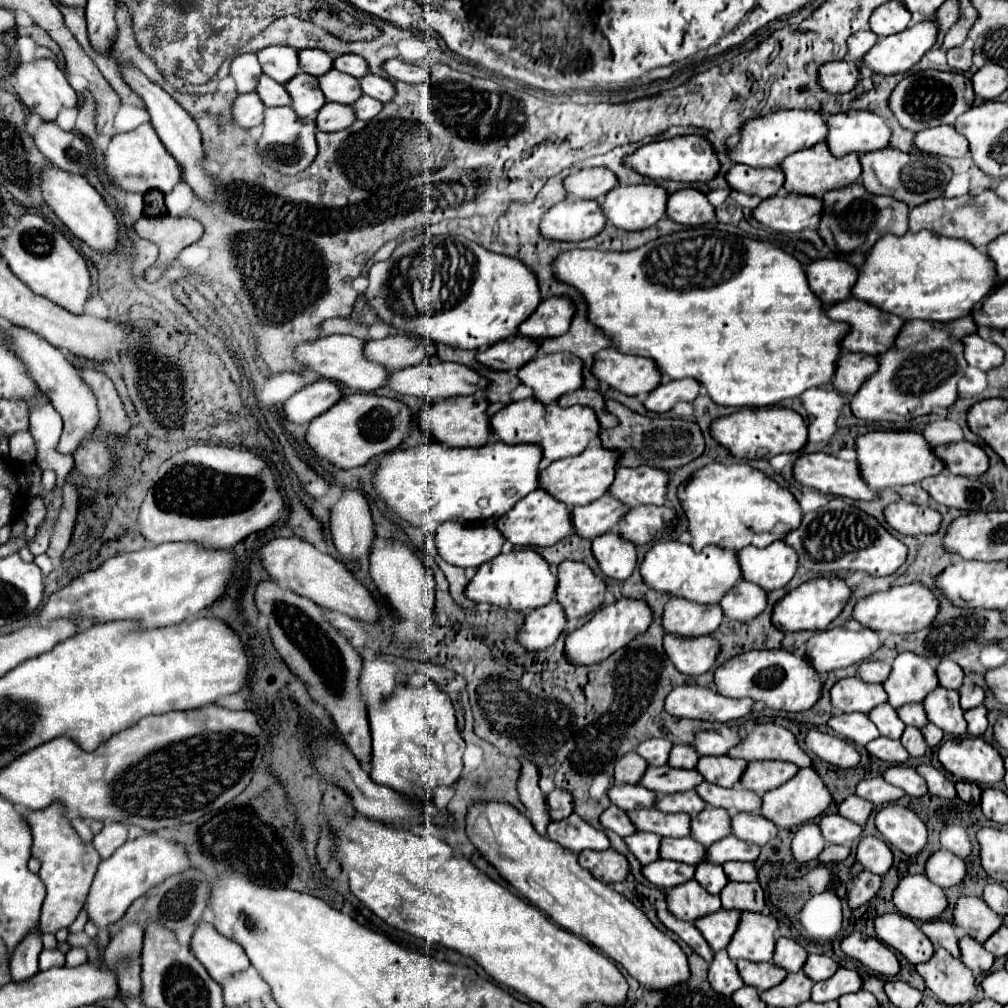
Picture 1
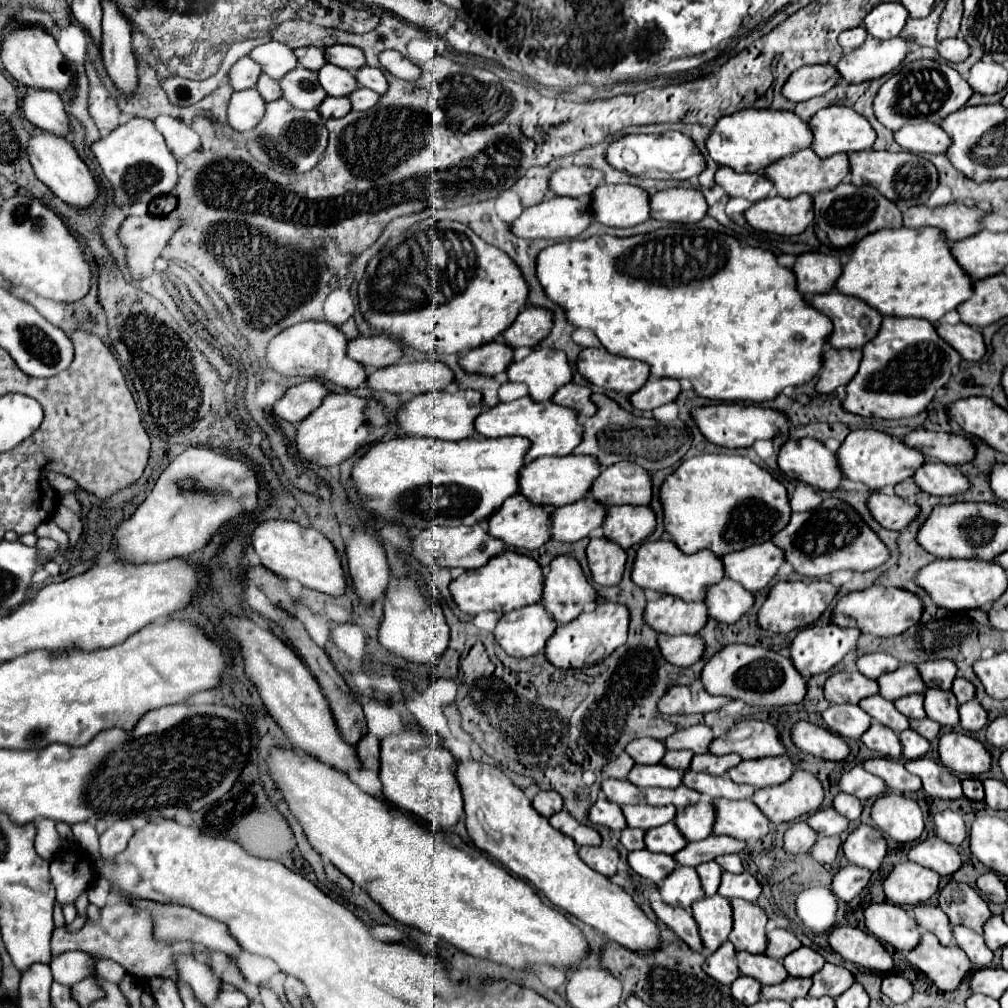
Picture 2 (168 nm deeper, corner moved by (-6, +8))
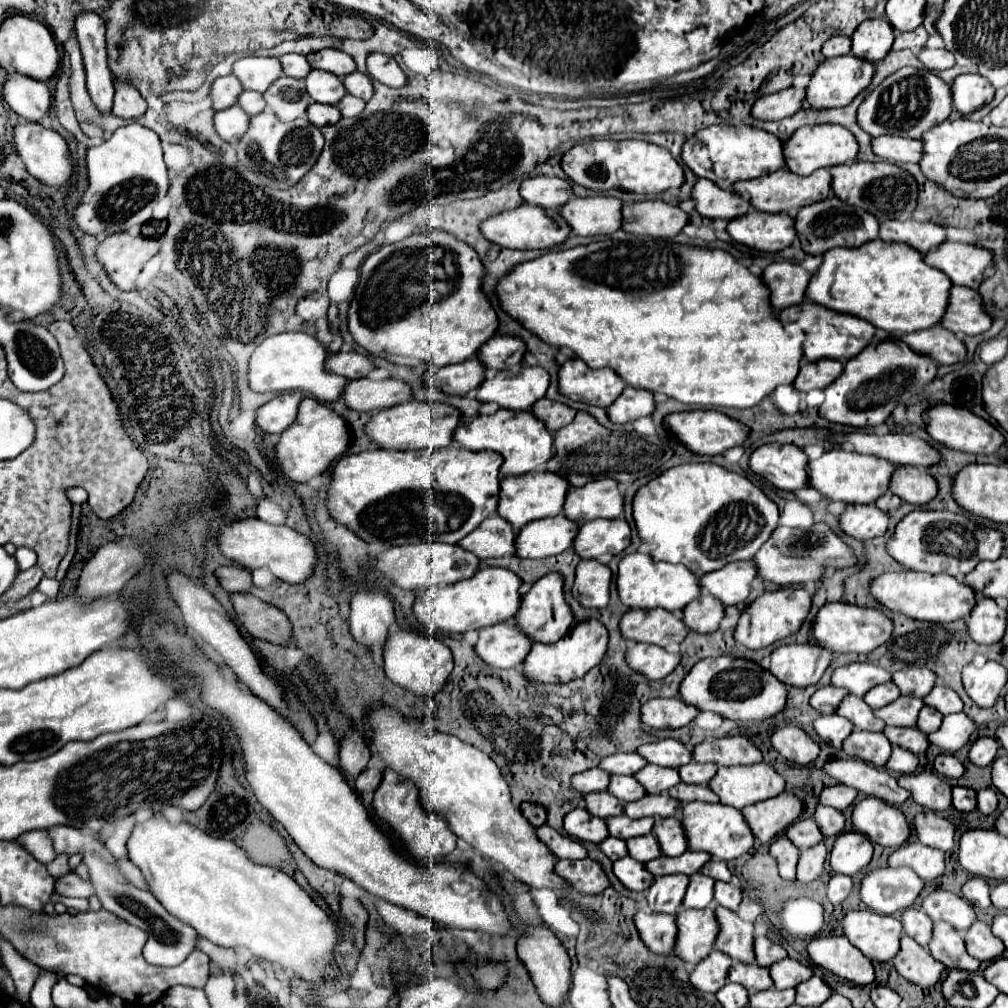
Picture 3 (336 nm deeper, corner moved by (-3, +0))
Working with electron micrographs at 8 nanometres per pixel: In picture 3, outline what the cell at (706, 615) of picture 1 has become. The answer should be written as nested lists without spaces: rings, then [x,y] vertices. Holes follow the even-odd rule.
[[[652,608],[652,610],[628,610],[620,620],[620,634],[628,642],[648,642],[656,646],[668,646],[668,644],[680,644],[688,630],[684,628],[682,620],[664,610],[664,608]]]

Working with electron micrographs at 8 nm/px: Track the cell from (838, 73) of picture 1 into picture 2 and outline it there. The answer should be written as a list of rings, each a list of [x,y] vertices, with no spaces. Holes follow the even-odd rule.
[[[831,64],[803,66],[791,74],[783,86],[783,96],[791,102],[803,102],[815,96],[823,96],[839,82],[839,72]]]

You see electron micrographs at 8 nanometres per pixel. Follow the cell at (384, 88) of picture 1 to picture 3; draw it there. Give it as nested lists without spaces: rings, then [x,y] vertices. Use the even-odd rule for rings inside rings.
[[[352,72],[348,76],[342,78],[344,82],[344,88],[348,94],[352,96],[358,96],[362,100],[370,100],[372,94],[374,94],[374,86],[372,86],[372,80],[366,76],[366,74],[360,74],[360,72]]]

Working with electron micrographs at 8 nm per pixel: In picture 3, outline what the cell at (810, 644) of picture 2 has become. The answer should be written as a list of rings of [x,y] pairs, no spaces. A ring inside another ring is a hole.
[[[782,644],[770,654],[768,672],[786,686],[816,684],[832,660],[832,652],[810,644]]]

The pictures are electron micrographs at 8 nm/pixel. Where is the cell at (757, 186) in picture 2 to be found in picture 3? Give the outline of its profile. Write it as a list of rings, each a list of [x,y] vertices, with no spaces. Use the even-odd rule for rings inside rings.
[[[698,180],[692,188],[692,198],[696,200],[696,212],[704,218],[724,218],[732,220],[744,216],[750,210],[750,202],[732,190],[722,190],[710,180]]]

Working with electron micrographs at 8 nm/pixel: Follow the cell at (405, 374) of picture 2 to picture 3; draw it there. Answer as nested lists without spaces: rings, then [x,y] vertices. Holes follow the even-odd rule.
[[[360,378],[360,380],[350,380],[340,398],[344,398],[344,404],[352,410],[372,412],[408,402],[412,400],[412,392],[408,384],[402,380],[388,378],[374,382],[368,378]]]

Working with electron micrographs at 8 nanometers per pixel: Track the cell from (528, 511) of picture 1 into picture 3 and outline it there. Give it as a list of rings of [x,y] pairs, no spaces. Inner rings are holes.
[[[496,514],[484,520],[484,524],[476,528],[476,532],[470,532],[464,540],[460,540],[458,546],[464,548],[466,552],[472,552],[480,560],[488,560],[488,558],[500,558],[504,554],[512,554],[514,538],[516,534],[512,526]]]

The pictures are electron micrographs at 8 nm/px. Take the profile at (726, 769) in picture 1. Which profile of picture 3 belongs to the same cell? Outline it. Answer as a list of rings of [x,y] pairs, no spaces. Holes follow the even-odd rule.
[[[690,762],[686,766],[682,766],[678,770],[682,782],[688,784],[708,784],[708,780],[716,774],[718,766],[716,764],[698,764],[698,762]]]

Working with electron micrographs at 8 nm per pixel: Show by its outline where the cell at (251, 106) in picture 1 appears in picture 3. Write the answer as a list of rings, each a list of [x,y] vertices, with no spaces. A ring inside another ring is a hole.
[[[230,106],[230,108],[214,114],[216,134],[224,142],[230,142],[230,144],[238,142],[240,136],[244,136],[244,132],[248,130],[248,122],[250,122],[250,118],[238,106]]]

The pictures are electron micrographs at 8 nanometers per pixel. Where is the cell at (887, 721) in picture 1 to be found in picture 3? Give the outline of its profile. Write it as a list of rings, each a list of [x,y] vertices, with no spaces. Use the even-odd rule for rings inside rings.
[[[846,696],[838,708],[836,708],[838,716],[844,716],[848,720],[852,720],[856,730],[868,730],[868,732],[882,732],[884,730],[884,722],[880,718],[874,716],[872,708],[858,696]]]

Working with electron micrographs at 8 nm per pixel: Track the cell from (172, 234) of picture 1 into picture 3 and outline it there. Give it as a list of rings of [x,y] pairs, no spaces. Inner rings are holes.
[[[120,232],[104,238],[96,248],[96,258],[120,290],[132,290],[142,266],[158,252],[158,248],[160,240]]]

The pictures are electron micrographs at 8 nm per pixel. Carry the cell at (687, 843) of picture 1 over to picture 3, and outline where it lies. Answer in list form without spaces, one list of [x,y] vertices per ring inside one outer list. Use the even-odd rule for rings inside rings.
[[[652,834],[630,838],[630,840],[626,840],[626,844],[628,844],[628,856],[638,862],[654,860],[660,856],[660,846]]]

